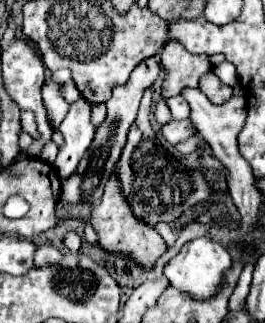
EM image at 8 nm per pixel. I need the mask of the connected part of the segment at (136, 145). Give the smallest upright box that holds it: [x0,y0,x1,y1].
[117,90,209,226]

